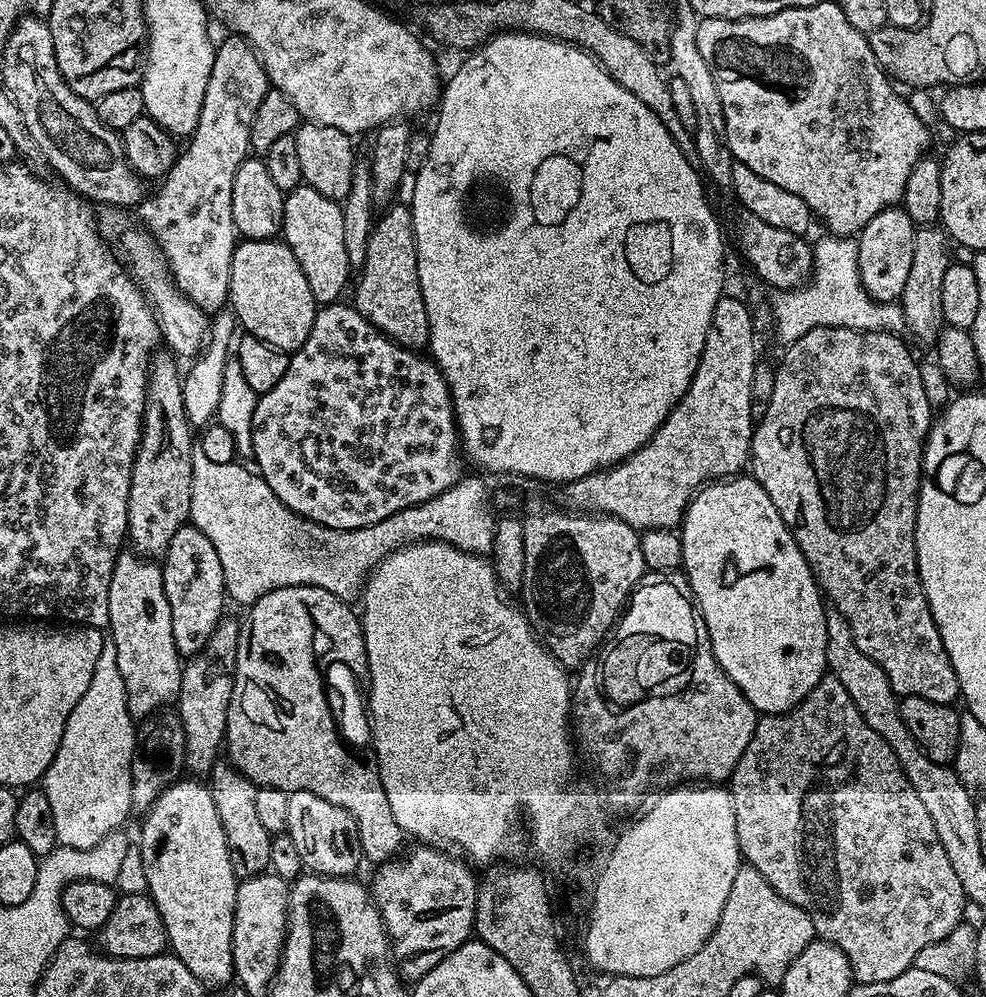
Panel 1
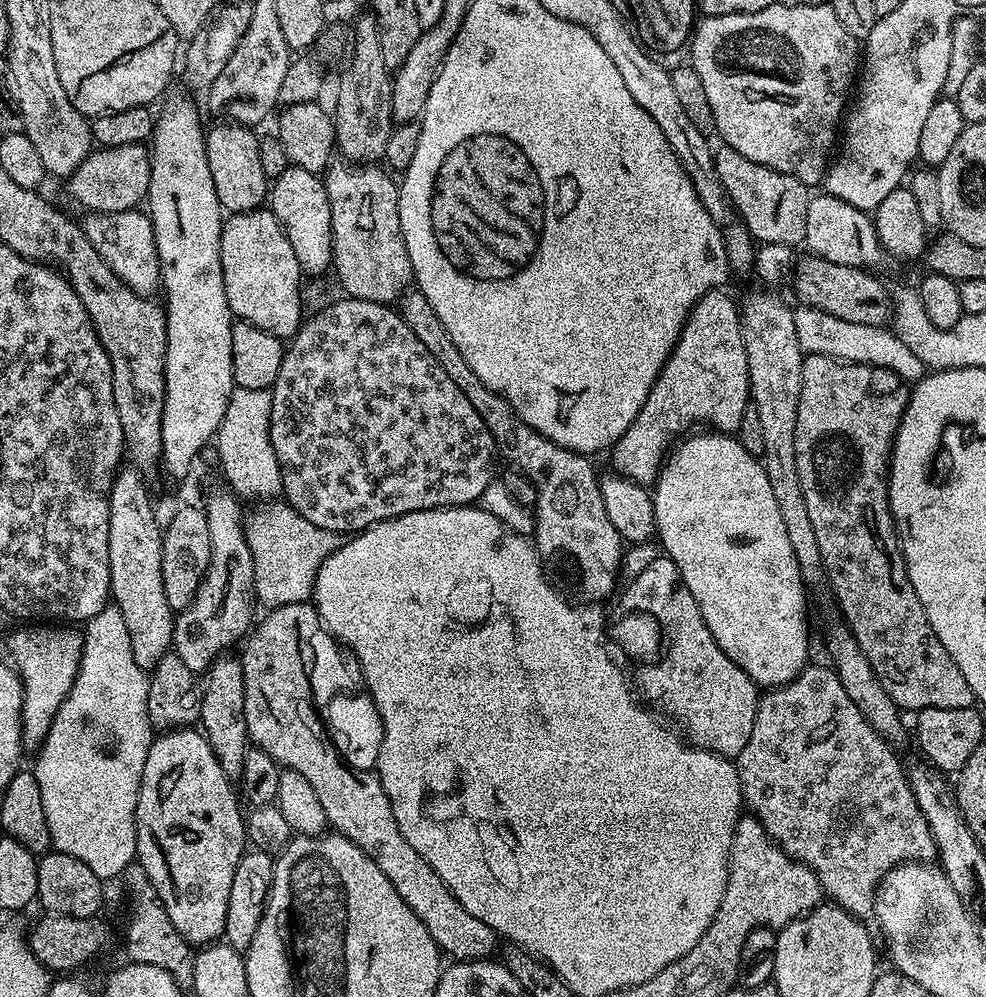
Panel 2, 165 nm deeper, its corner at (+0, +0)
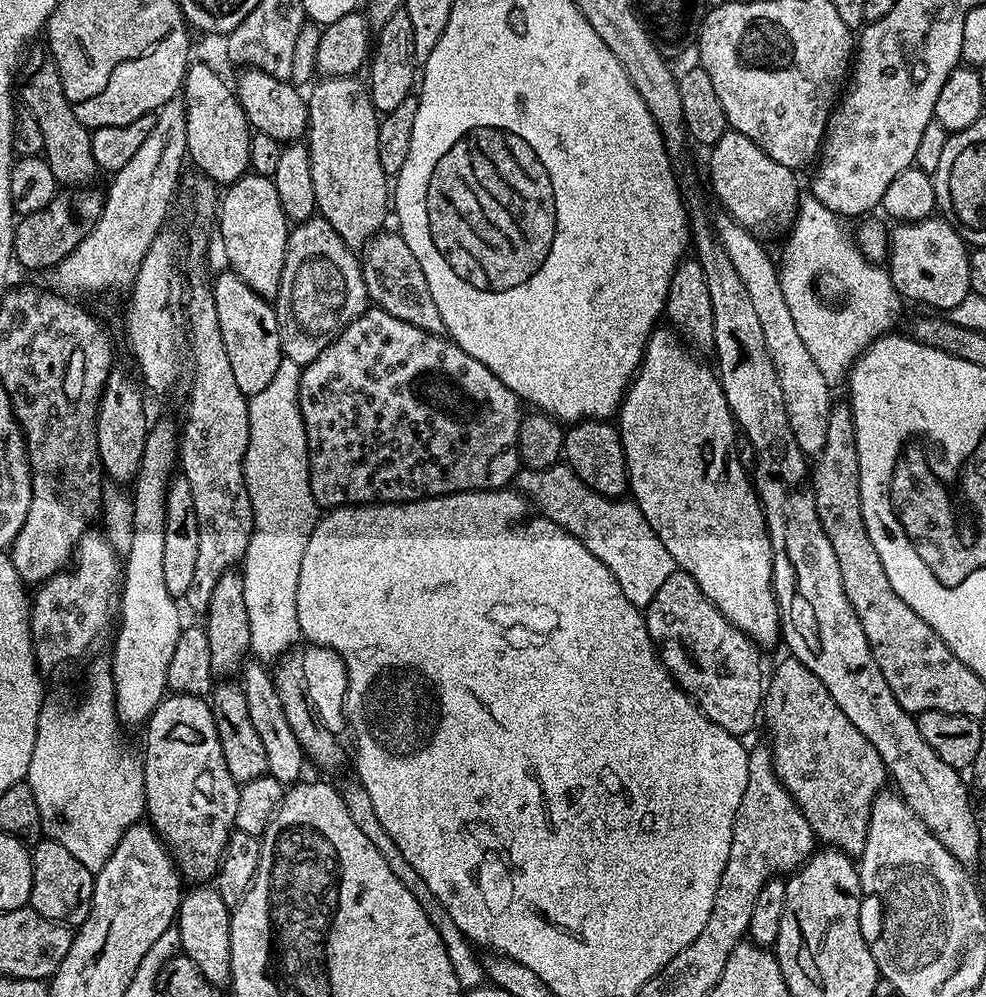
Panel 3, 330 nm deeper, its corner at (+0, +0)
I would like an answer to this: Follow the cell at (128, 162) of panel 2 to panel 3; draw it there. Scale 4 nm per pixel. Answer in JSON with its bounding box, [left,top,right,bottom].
[12,186,105,272]

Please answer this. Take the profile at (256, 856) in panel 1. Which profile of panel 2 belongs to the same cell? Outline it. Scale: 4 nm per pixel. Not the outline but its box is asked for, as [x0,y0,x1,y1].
[199,654,250,781]

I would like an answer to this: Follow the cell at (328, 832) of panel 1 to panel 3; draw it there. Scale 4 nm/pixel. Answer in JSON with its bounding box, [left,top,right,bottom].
[238,658,306,786]

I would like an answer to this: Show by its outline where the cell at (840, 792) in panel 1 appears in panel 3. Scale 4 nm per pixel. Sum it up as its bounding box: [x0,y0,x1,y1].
[762,658,889,858]

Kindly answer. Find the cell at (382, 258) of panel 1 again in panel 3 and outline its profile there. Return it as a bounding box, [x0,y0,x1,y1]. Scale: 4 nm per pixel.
[306,76,390,250]

